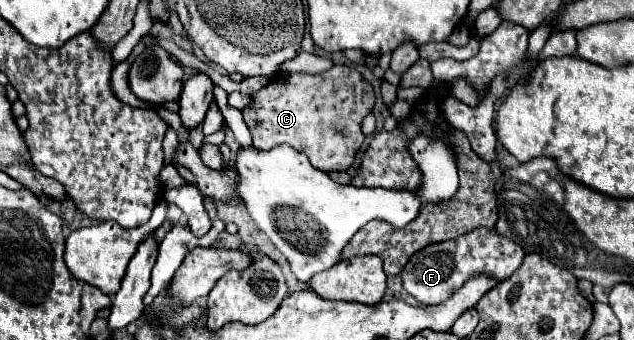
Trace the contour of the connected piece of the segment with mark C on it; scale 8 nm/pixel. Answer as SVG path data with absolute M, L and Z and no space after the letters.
M335 65L325 73L317 75L305 75L305 73L293 73L293 75L279 75L275 81L271 81L267 87L257 91L253 95L253 105L249 109L243 109L245 123L253 135L253 147L255 149L271 149L273 145L287 143L293 149L305 153L309 161L321 169L321 171L347 171L359 147L363 145L365 135L361 133L361 121L367 113L371 113L375 105L375 93L373 87L361 77L357 69L349 69L347 65Z

